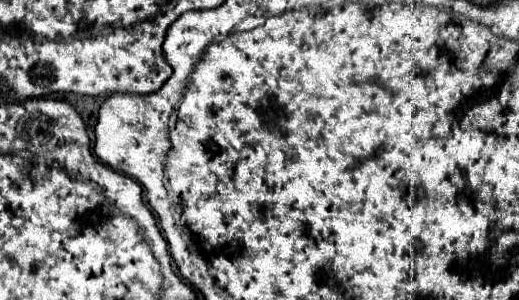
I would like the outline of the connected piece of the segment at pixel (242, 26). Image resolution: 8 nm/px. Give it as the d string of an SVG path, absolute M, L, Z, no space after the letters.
M247 16L247 18L243 18L243 20L233 28L233 32L237 32L237 30L251 30L251 28L255 28L255 26L261 26L265 20L269 20L269 18L261 18L261 16Z

